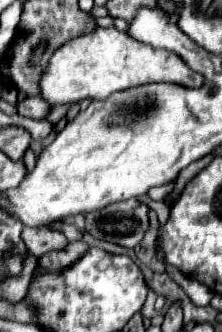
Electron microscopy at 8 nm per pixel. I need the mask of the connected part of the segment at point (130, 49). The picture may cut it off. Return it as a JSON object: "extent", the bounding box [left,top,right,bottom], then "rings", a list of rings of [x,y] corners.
{"extent":[39,27,203,107],"rings":[[[97,27],[91,33],[65,41],[49,59],[39,79],[39,95],[49,107],[79,103],[83,99],[105,99],[115,91],[145,83],[177,83],[189,89],[203,85],[203,77],[191,71],[175,53],[141,45],[115,27]]]}

